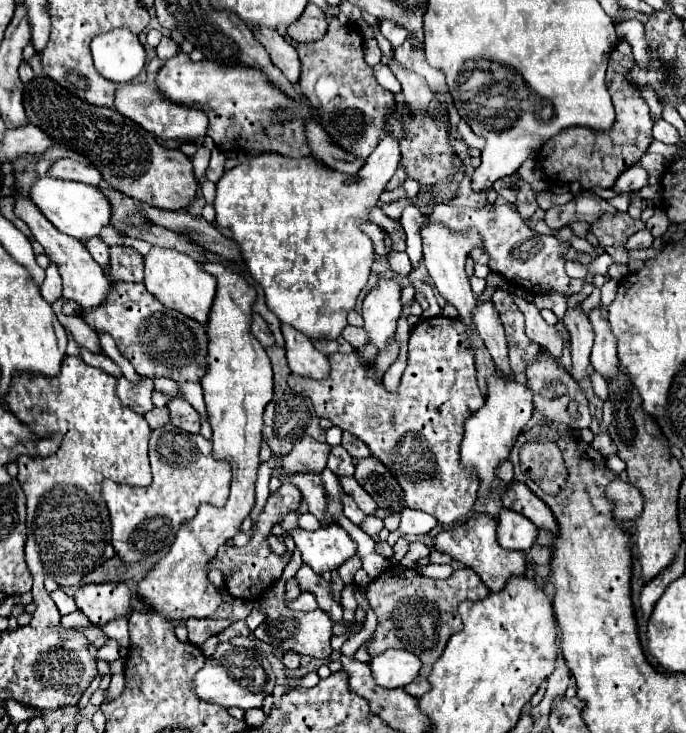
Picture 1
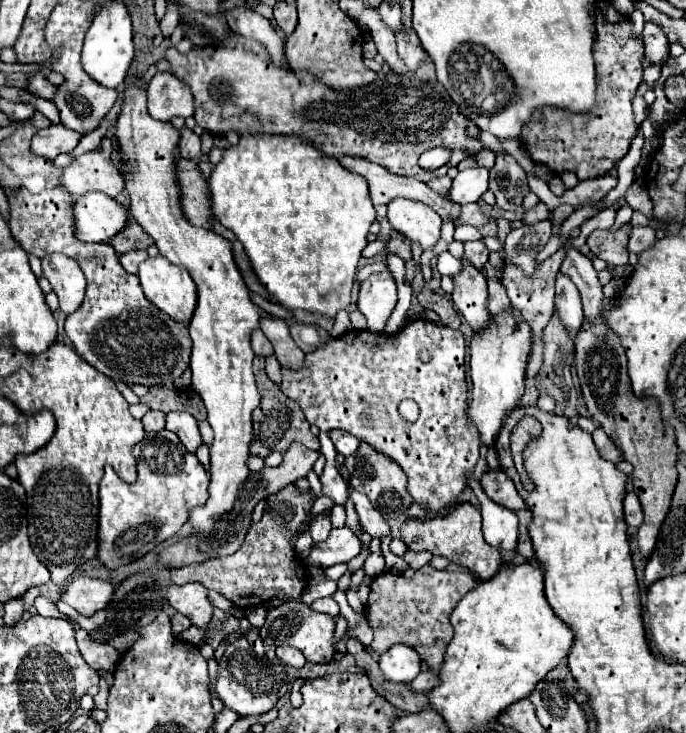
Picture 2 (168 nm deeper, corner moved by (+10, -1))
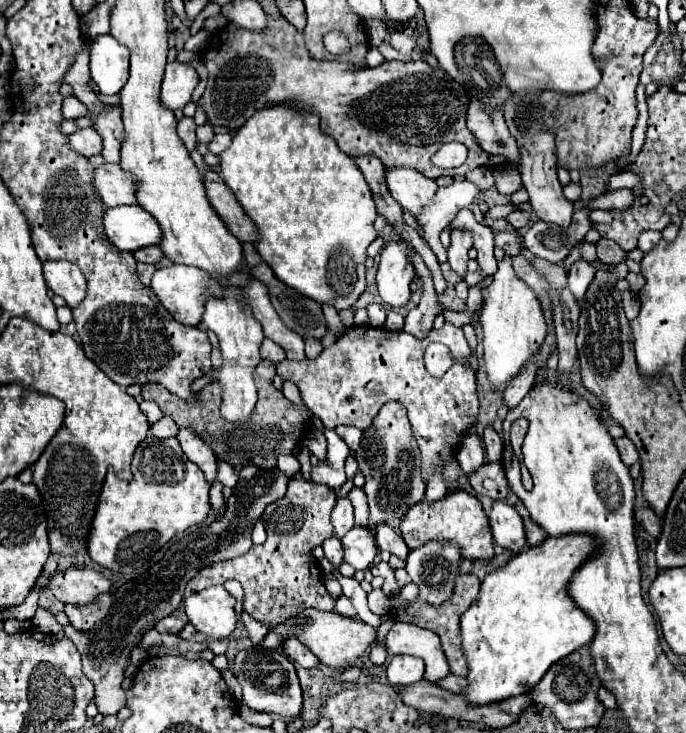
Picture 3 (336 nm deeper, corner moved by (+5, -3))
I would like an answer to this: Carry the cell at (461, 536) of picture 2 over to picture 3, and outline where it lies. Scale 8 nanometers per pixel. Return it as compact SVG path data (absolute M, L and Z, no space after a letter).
M460 489L446 493L446 497L442 497L442 501L434 501L434 505L428 505L428 501L424 499L412 509L408 509L408 513L402 517L400 531L408 549L416 549L430 539L438 539L438 541L458 543L464 559L494 557L494 539L492 539L488 517L482 511L482 503L474 495Z

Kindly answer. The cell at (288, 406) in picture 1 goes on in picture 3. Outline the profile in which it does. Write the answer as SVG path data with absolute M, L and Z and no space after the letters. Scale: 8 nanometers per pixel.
M262 361L258 369L254 371L254 383L258 389L258 403L254 413L250 415L250 421L246 425L232 425L222 421L220 415L220 403L222 403L222 387L218 383L210 383L200 391L200 401L196 405L184 403L176 395L172 395L168 389L164 389L158 383L146 383L142 385L142 397L156 401L162 409L164 415L172 417L178 427L188 427L202 437L202 441L214 451L214 455L232 467L242 467L242 465L256 465L262 469L276 467L278 455L292 453L298 441L304 437L304 425L310 421L310 413L306 405L294 405L290 403L282 391L272 387L272 377L276 375L276 367L270 365L270 361Z

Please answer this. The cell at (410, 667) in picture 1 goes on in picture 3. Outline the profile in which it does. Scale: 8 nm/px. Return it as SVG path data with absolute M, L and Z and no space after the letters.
M396 655L386 667L392 685L414 685L424 677L424 661L412 655Z

